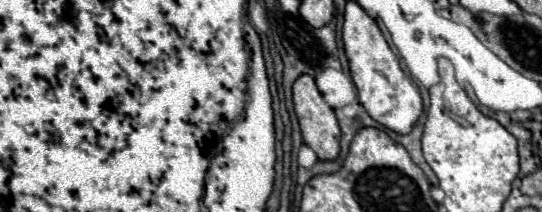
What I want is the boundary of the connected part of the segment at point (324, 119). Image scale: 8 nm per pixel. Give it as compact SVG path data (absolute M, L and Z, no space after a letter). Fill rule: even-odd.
M301 75L293 85L295 113L301 125L303 141L317 153L321 161L333 161L341 147L341 129L335 111L321 99L313 77Z

